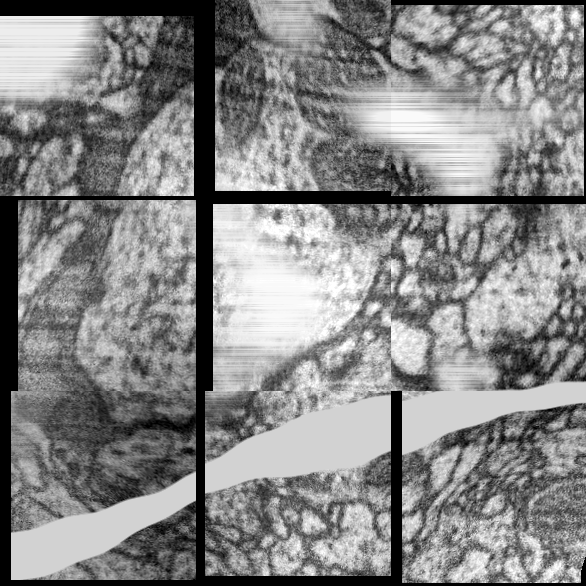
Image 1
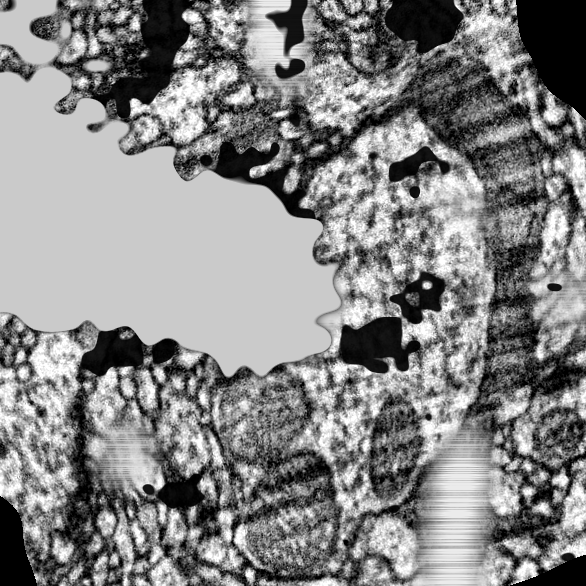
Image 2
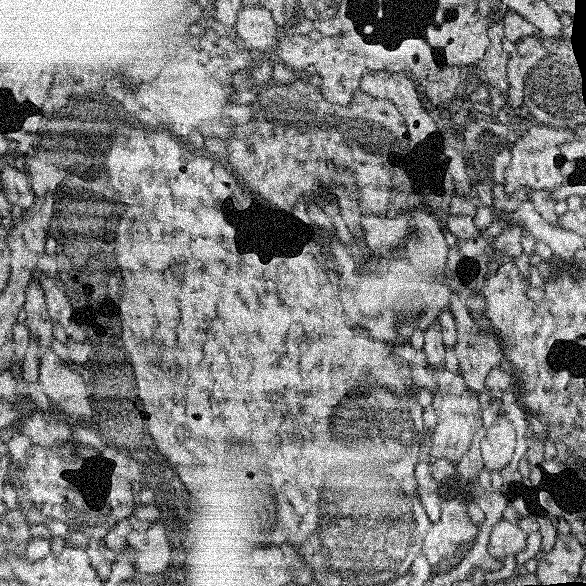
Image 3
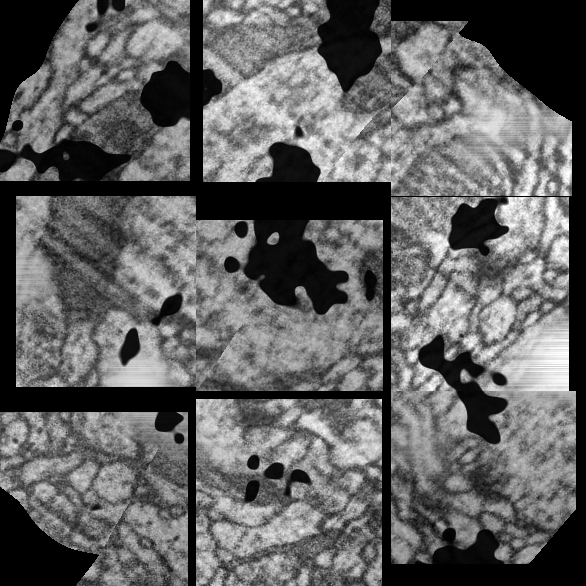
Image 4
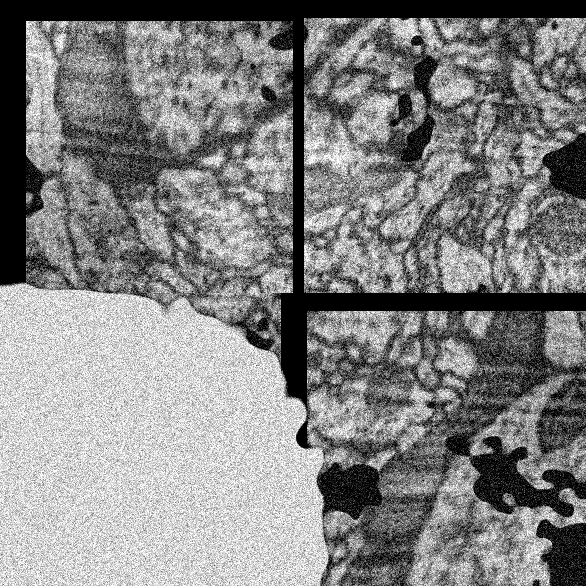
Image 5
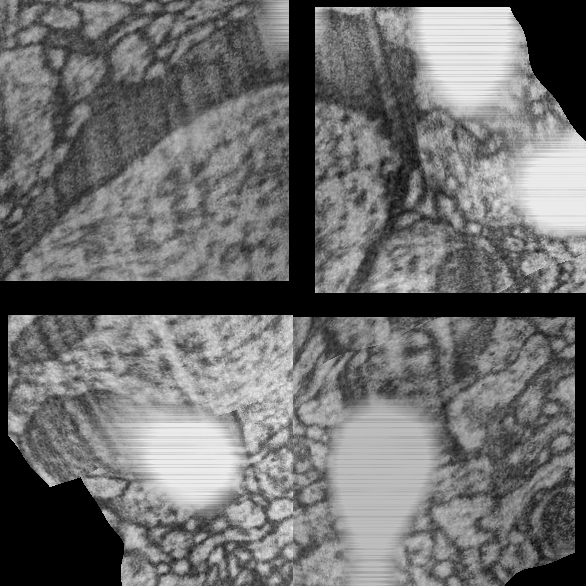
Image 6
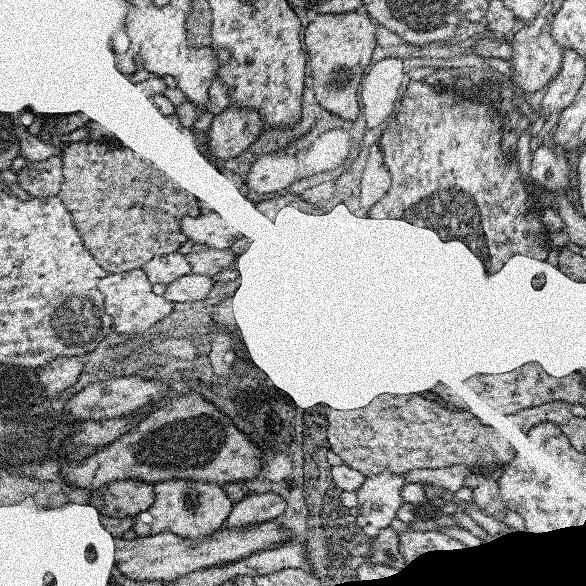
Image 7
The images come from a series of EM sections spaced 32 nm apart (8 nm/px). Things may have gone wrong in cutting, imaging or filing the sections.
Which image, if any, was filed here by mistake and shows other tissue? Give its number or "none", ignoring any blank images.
7

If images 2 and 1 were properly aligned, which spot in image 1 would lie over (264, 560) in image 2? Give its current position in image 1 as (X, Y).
(368, 54)

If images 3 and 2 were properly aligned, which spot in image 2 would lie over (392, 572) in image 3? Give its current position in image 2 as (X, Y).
(279, 575)

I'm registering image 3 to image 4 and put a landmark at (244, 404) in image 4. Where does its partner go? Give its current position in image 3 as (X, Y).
(309, 197)

